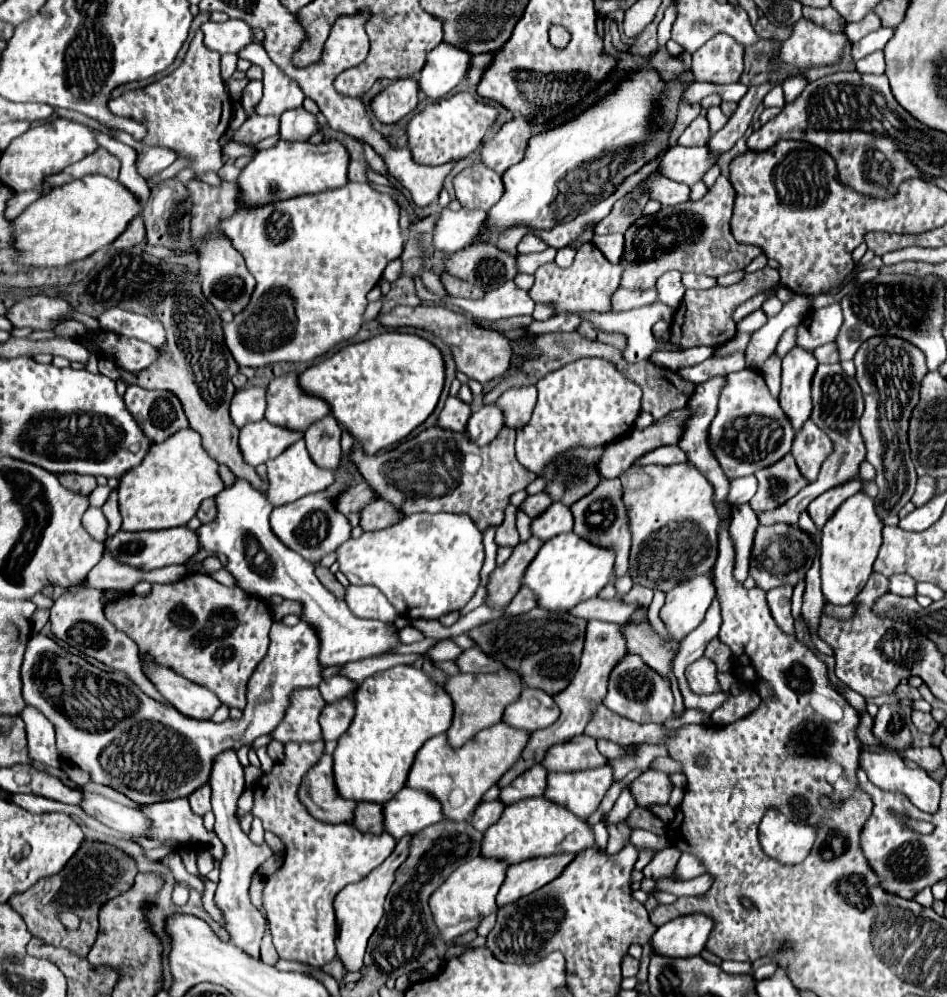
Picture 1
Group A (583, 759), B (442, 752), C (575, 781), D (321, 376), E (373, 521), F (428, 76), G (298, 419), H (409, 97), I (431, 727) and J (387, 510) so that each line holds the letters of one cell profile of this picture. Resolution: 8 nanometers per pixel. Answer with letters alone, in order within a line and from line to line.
A
B
C
D
E J
F
G
H
I

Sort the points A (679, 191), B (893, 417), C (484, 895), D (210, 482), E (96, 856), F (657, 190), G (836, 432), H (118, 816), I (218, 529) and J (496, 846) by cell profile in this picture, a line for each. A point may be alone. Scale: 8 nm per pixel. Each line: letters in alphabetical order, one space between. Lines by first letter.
A F
B
C
D
E
G
H
I
J

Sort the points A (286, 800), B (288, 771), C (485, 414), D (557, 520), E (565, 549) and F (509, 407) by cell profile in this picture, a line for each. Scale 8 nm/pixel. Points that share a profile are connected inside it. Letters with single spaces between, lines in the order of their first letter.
A B
C
D
E
F

